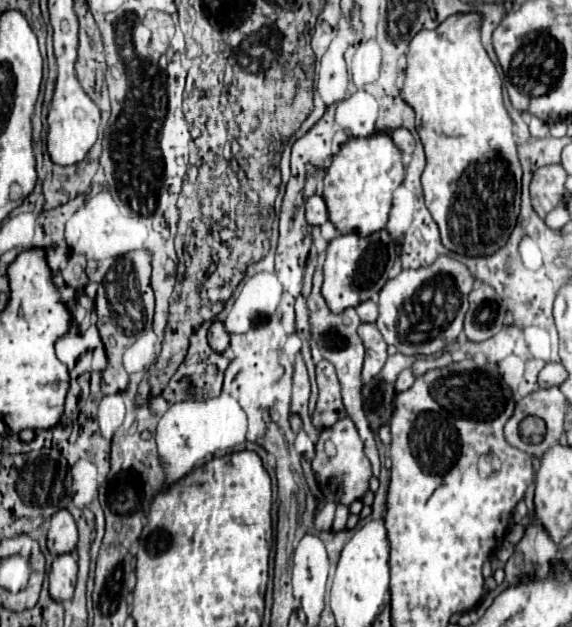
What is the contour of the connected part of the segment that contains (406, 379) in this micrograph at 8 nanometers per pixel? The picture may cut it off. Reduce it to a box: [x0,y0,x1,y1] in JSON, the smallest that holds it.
[394,369,414,393]

